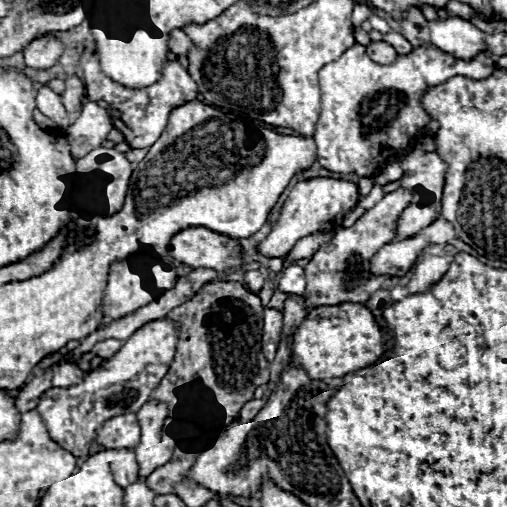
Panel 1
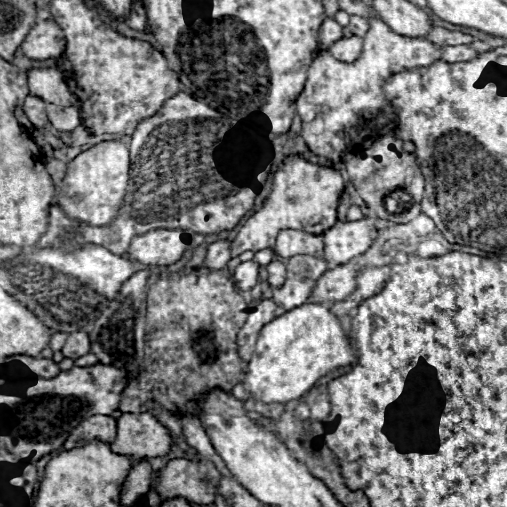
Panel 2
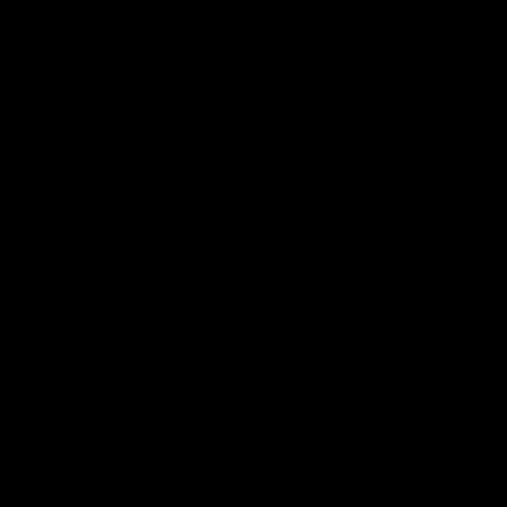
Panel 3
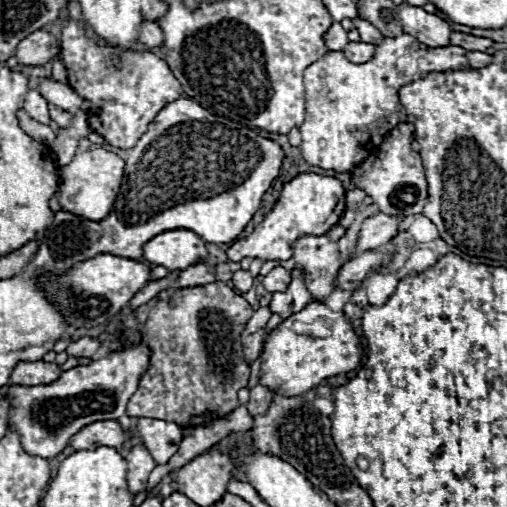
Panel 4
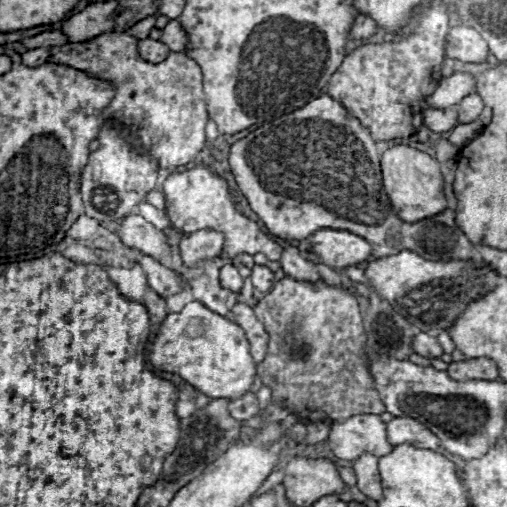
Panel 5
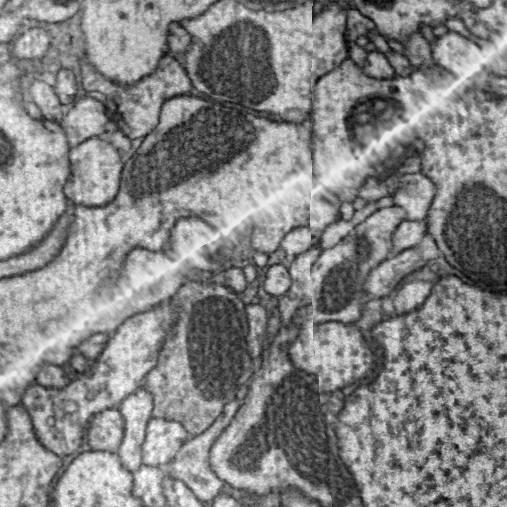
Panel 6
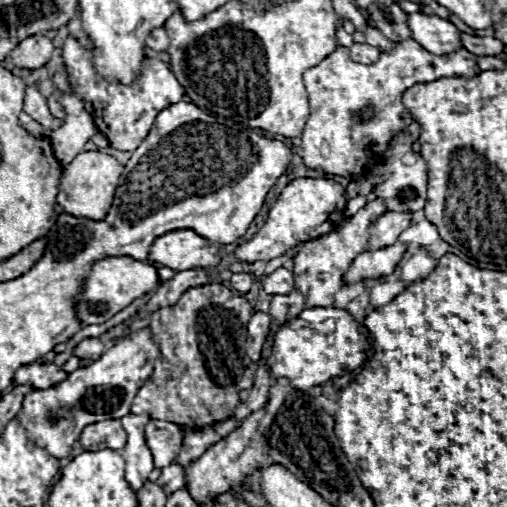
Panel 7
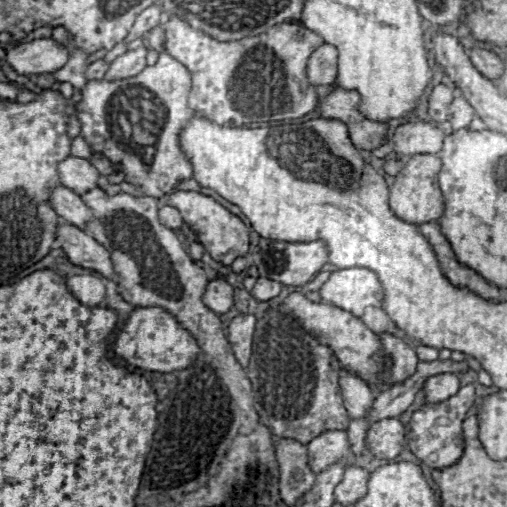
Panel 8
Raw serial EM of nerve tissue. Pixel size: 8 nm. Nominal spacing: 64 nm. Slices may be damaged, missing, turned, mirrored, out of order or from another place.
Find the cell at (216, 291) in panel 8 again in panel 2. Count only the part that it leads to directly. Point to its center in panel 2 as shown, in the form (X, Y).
(276, 272)

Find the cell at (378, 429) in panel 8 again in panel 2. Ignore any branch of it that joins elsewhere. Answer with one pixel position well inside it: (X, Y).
(99, 427)

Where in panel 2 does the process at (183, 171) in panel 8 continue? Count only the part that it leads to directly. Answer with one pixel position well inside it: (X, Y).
(338, 97)

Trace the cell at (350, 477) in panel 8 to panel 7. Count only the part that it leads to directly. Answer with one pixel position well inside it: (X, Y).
(151, 500)

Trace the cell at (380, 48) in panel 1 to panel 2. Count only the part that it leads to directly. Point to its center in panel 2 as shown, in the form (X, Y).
(348, 49)

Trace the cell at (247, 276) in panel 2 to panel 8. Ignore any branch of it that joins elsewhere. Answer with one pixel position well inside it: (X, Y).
(266, 289)

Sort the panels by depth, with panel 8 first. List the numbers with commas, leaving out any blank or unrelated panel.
8, 6, 1, 7, 4, 5, 2

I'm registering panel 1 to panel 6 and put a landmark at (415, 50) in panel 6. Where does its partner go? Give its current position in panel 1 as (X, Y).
(423, 39)

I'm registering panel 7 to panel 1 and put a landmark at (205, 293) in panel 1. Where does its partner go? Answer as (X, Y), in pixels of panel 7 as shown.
(192, 297)

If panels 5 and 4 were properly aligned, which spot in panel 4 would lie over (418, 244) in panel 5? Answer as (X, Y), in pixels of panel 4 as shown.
(88, 244)

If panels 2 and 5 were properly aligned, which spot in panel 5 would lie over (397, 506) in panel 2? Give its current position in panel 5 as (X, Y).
(109, 506)

